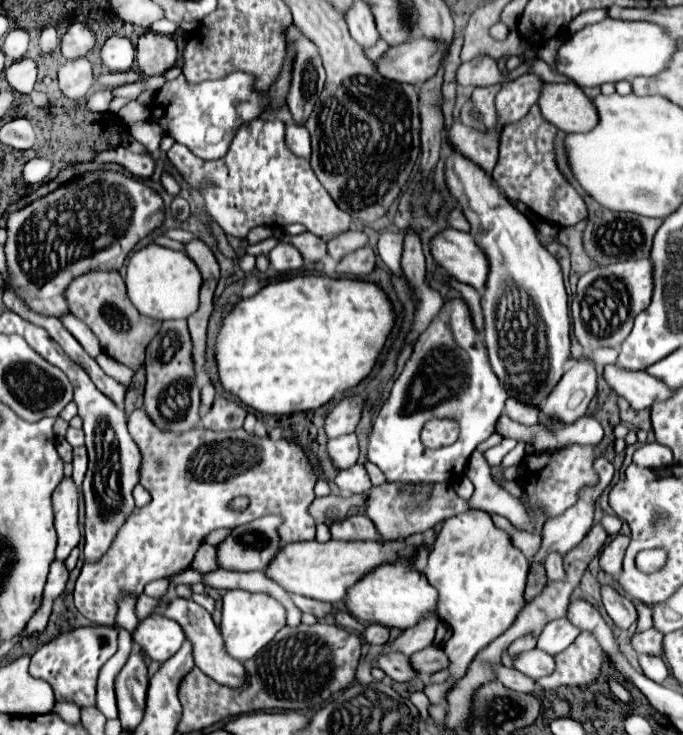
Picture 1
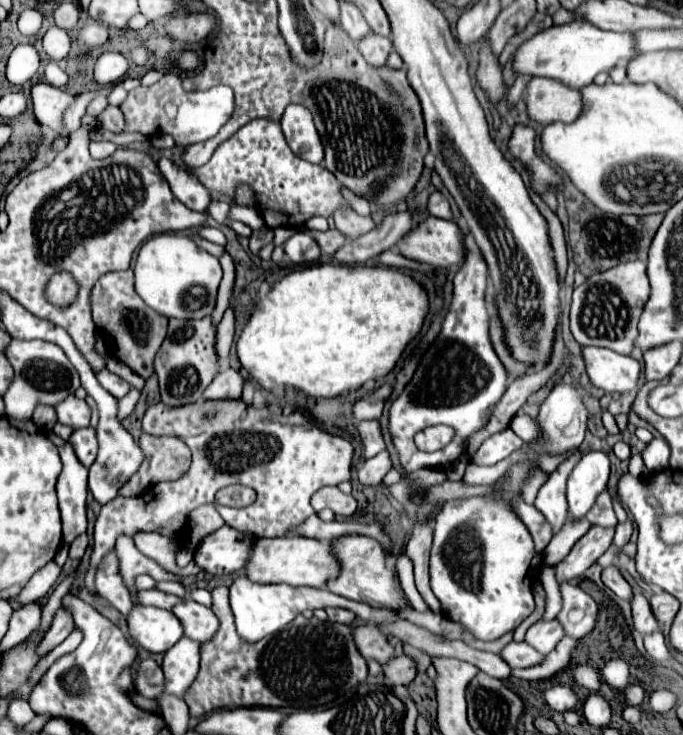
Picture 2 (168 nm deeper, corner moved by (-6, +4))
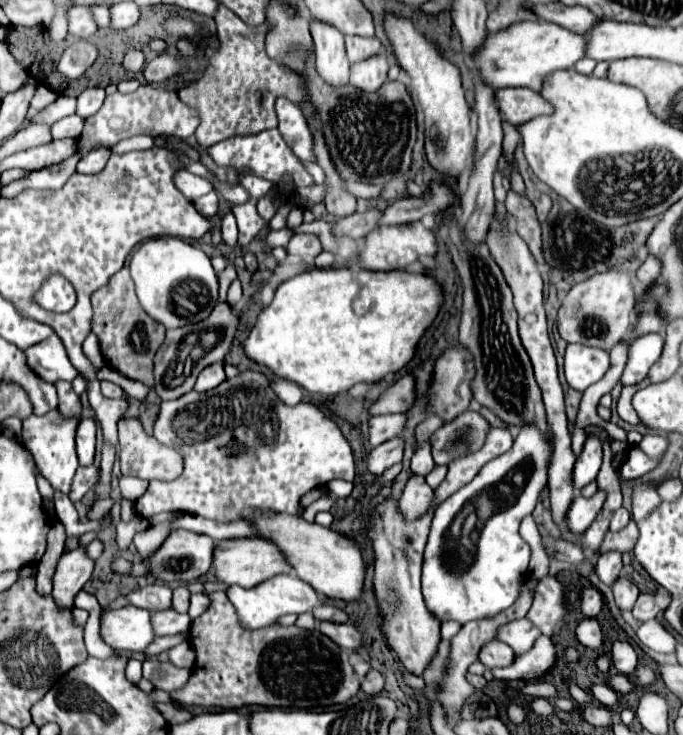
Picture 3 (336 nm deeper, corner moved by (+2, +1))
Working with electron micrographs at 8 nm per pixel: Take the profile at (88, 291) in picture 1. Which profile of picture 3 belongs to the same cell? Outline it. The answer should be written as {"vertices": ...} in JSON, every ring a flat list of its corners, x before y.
{"vertices":[[123,267,119,273,115,273,105,287,101,287,91,295,91,303,95,313,93,333,99,339,105,361,121,375,153,387,153,357,155,351,163,345,165,327,155,319,151,319,139,305,129,269]]}

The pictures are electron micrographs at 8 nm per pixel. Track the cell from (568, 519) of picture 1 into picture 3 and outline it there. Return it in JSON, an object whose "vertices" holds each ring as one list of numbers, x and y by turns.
{"vertices":[[589,433,583,445,583,451,577,457,575,471,573,471,573,483,577,491,597,477,599,467,601,467,601,439]]}

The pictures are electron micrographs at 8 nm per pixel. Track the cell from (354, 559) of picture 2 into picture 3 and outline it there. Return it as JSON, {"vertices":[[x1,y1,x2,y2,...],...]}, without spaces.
{"vertices":[[267,511,267,515,255,515,251,523,257,527,261,539,279,545,279,551,285,555,291,571,309,583,315,591,343,601,351,601,361,595,365,563,355,541,339,535,329,527,307,523,301,515,271,515,271,511]]}

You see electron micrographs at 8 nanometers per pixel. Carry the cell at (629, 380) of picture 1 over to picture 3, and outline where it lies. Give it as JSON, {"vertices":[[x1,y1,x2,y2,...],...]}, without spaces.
{"vertices":[[569,343,565,349,565,379,575,391,585,391,609,369,609,353,599,347]]}

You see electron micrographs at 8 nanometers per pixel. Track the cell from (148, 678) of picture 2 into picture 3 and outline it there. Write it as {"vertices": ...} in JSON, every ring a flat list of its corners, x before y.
{"vertices":[[159,659,143,661,143,677,147,677,153,683,153,687,169,693,183,687,183,683,187,683,187,675,191,675,191,669,175,667,169,661,159,661]]}

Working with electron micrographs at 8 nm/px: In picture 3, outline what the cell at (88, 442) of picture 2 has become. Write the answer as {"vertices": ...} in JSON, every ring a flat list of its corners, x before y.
{"vertices":[[93,417,81,419,77,427,77,455,79,455,79,465,91,465,93,455,95,455,95,431,97,431,97,421]]}

